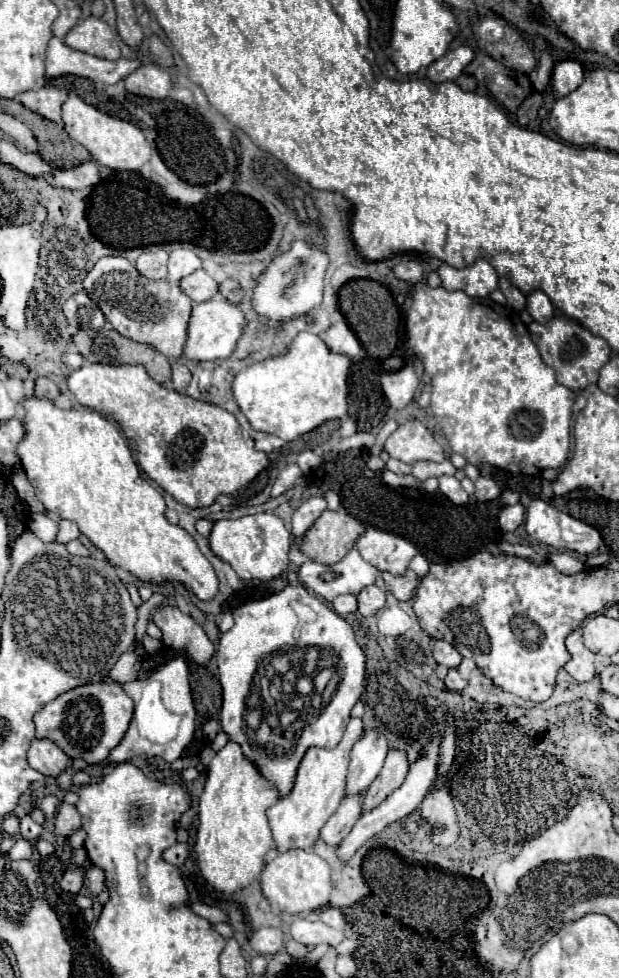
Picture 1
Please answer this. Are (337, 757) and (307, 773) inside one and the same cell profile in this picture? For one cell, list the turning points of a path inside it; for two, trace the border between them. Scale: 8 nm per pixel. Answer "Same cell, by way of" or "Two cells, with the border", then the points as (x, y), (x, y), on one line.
Same cell, by way of (322, 768)

